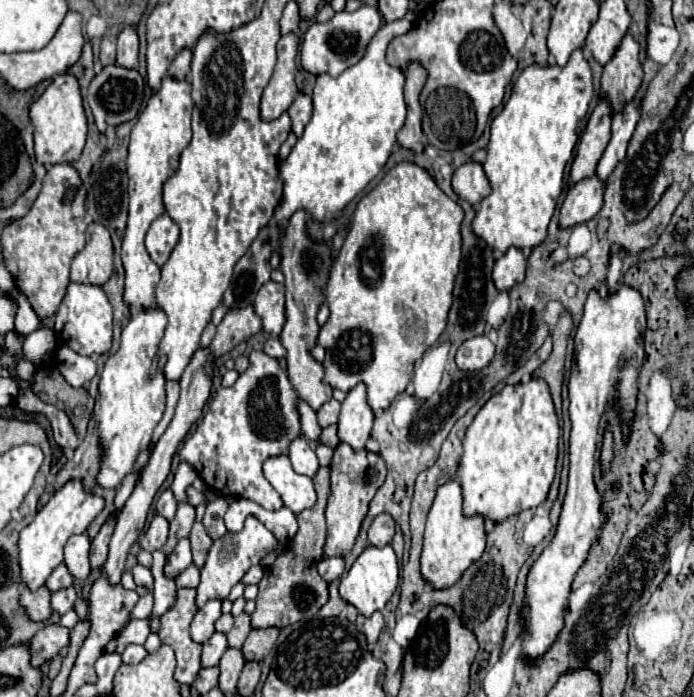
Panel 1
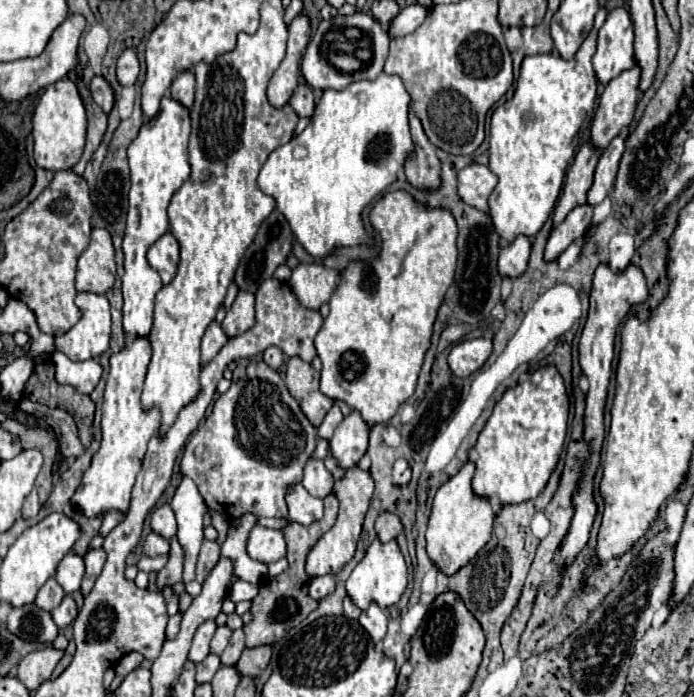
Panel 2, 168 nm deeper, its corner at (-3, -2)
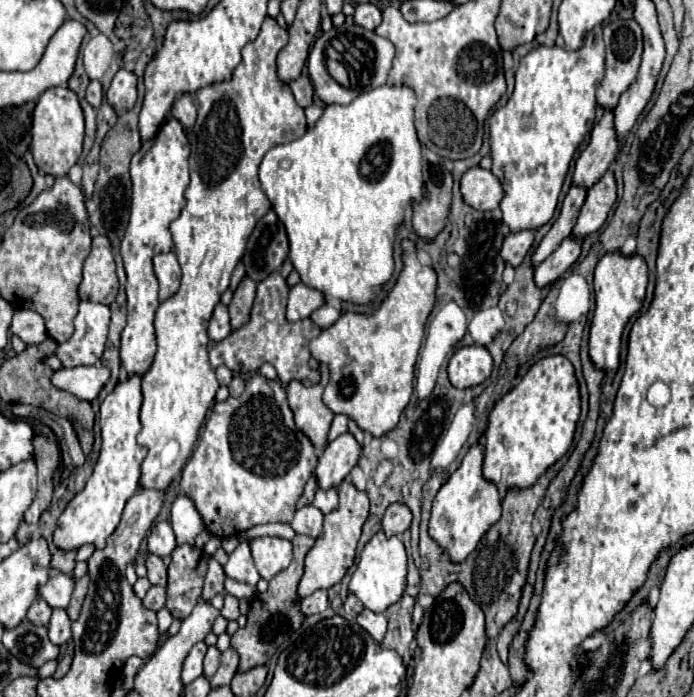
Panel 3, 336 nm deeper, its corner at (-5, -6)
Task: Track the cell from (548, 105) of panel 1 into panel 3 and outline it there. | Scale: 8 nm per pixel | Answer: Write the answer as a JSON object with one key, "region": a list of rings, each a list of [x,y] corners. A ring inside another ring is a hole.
{"region":[[[592,29],[584,45],[576,51],[564,47],[538,45],[520,59],[514,93],[508,103],[492,113],[490,145],[491,171],[504,187],[500,209],[510,233],[504,239],[504,261],[518,267],[532,247],[534,231],[548,223],[556,211],[564,177],[576,149],[594,127],[596,87],[604,77],[602,29]]]}

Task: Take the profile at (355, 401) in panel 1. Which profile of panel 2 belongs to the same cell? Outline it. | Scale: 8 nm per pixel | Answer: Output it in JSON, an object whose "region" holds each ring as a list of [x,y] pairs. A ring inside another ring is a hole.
{"region":[[[356,409],[338,425],[330,439],[330,453],[340,461],[342,469],[350,469],[362,459],[368,449],[368,433],[370,427]]]}

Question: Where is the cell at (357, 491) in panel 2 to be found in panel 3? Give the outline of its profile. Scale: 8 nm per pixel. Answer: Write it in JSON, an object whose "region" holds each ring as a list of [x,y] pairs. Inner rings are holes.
{"region":[[[340,483],[336,487],[338,497],[340,497],[340,505],[336,511],[328,513],[324,517],[324,535],[320,539],[316,539],[314,547],[308,551],[306,555],[306,567],[304,567],[304,575],[300,579],[298,585],[298,595],[300,597],[308,597],[318,589],[330,589],[332,585],[336,585],[348,571],[348,567],[354,563],[354,555],[356,555],[356,545],[362,533],[362,525],[368,519],[368,507],[370,501],[366,497],[366,493],[358,491],[352,483]]]}

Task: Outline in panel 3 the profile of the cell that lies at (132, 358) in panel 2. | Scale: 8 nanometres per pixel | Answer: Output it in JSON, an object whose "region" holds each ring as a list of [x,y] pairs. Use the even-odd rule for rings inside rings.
{"region":[[[134,375],[116,385],[116,389],[102,401],[100,407],[100,427],[102,427],[102,449],[94,465],[94,473],[86,481],[86,487],[66,505],[64,513],[58,517],[54,531],[54,545],[62,551],[74,551],[82,545],[94,545],[104,549],[108,535],[118,527],[120,515],[126,501],[138,491],[140,463],[144,459],[144,447],[136,443],[140,433],[140,377]]]}

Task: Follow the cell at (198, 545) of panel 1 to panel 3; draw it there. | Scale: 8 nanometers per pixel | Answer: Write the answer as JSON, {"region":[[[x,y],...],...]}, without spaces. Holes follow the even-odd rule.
{"region":[[[210,557],[210,561],[208,561],[208,573],[206,573],[206,581],[204,581],[204,591],[202,591],[202,599],[206,603],[210,603],[210,599],[214,595],[218,595],[218,593],[224,591],[224,577],[226,575],[224,575],[222,565]]]}

